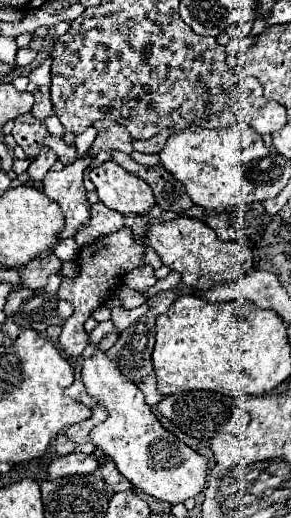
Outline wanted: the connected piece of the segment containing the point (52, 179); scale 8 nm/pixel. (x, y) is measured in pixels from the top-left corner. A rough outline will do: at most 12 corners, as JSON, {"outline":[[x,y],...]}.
{"outline":[[85,153],[65,169],[49,171],[43,193],[61,207],[73,237],[89,223]]}

